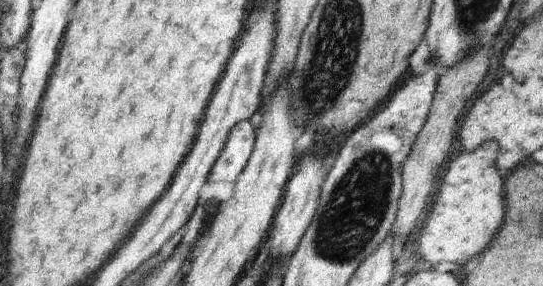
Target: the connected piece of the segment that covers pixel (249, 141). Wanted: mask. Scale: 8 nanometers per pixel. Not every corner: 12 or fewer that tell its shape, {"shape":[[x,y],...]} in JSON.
{"shape":[[231,129],[208,182],[234,184],[251,158],[256,129]]}

